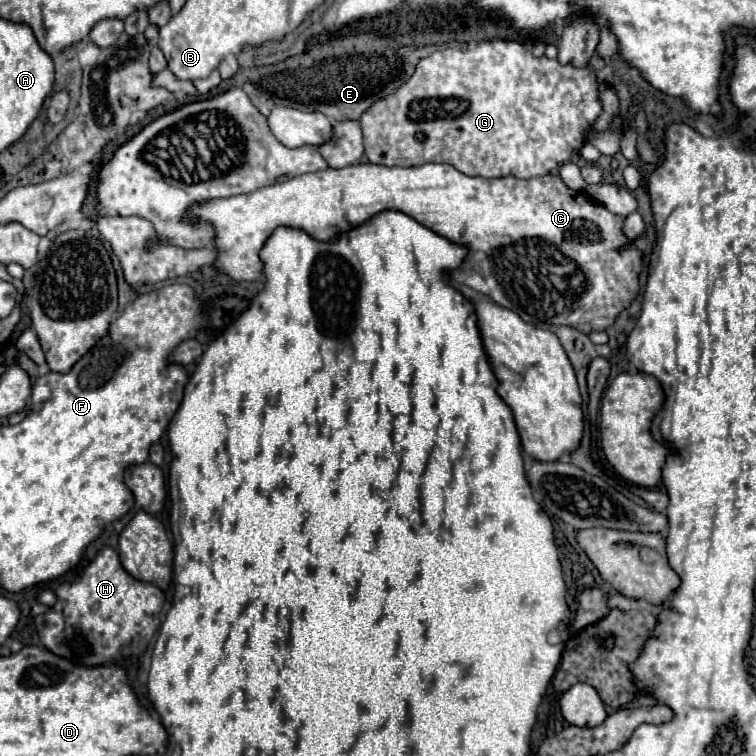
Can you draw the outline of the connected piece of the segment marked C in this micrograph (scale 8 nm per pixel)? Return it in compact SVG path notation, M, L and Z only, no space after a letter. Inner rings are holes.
M358 163L352 167L344 167L344 169L326 169L326 171L316 171L316 173L306 173L306 175L298 175L292 179L286 179L284 183L274 183L268 187L262 187L254 193L248 195L236 195L236 197L226 197L226 199L212 199L206 203L196 203L190 207L190 217L198 217L202 221L210 221L216 227L216 249L218 249L218 259L214 263L216 269L228 273L232 279L236 281L254 281L258 277L262 277L262 267L264 263L260 261L260 249L264 247L266 239L274 233L276 227L298 227L302 231L306 231L306 235L310 235L312 239L318 241L334 241L338 239L338 235L352 231L354 227L366 223L366 219L372 219L374 215L378 215L378 211L402 211L406 215L410 215L414 221L418 221L420 225L432 229L434 233L446 237L448 241L462 245L468 249L468 255L462 263L460 269L450 271L448 277L454 283L466 285L486 297L490 297L492 301L496 301L498 305L518 313L526 323L538 325L546 323L546 325L570 325L580 329L582 333L590 333L590 331L604 331L606 327L610 327L616 319L616 315L626 309L632 299L638 293L638 275L642 269L642 253L636 249L634 243L630 243L624 233L622 233L622 217L610 213L606 207L602 207L602 203L594 201L590 195L586 195L584 191L572 191L570 187L566 187L566 183L560 179L560 175L556 173L548 173L544 177L534 177L534 179L516 179L516 177L502 177L502 179L484 179L484 177L466 177L464 173L456 171L452 165L440 165L440 163L426 163L422 167L382 167L382 165L372 165L372 163ZM522 239L538 239L534 243L518 243Z

